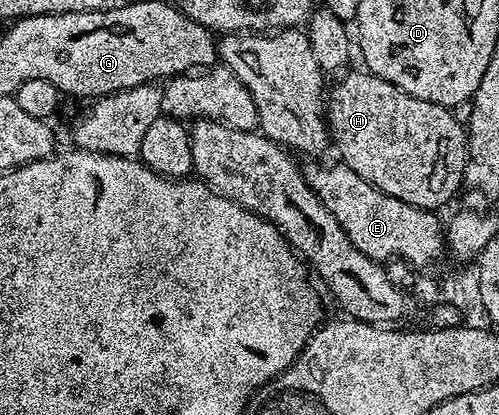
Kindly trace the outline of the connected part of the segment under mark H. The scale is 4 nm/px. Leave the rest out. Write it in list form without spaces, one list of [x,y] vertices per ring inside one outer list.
[[[366,70],[351,71],[335,88],[330,88],[329,98],[325,103],[325,122],[329,128],[329,139],[339,150],[338,158],[346,167],[353,169],[353,173],[357,173],[357,177],[361,177],[365,181],[369,181],[369,185],[373,185],[377,189],[381,189],[381,193],[385,193],[389,197],[397,197],[397,201],[403,201],[413,207],[420,207],[422,211],[435,211],[439,209],[442,203],[447,203],[455,195],[455,190],[460,190],[463,181],[463,170],[467,164],[467,133],[462,122],[455,120],[456,112],[450,107],[442,107],[436,103],[429,101],[421,101],[414,99],[413,96],[394,87],[392,83],[386,83],[384,79],[378,79],[376,75],[368,73]]]

